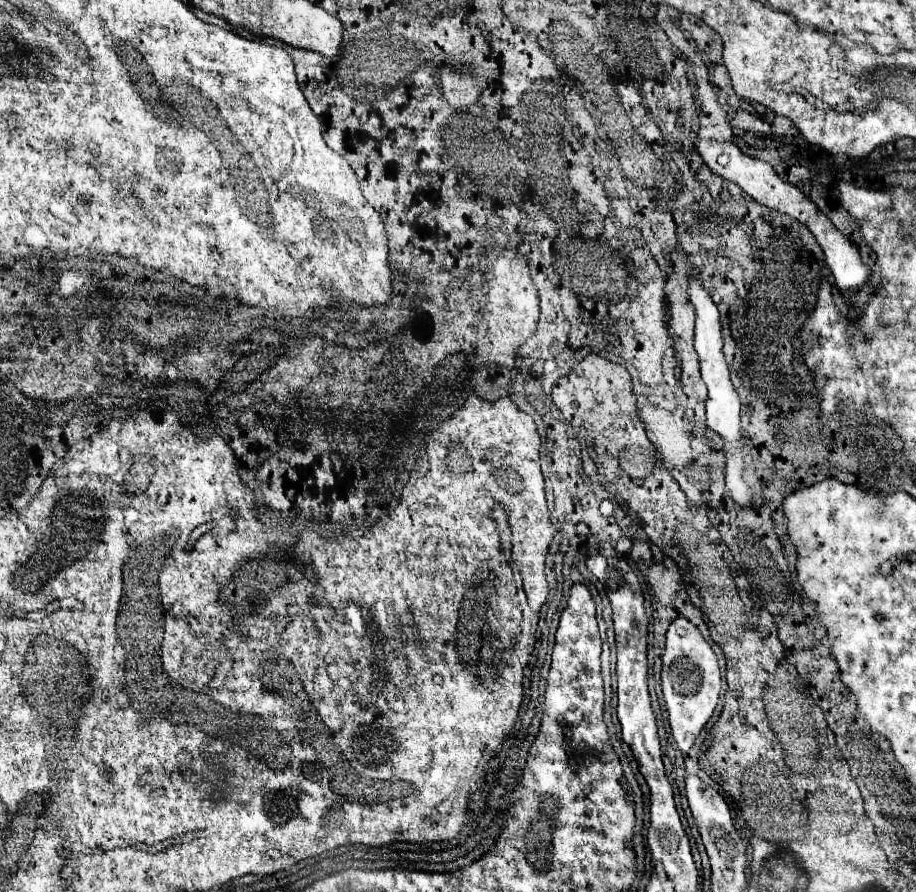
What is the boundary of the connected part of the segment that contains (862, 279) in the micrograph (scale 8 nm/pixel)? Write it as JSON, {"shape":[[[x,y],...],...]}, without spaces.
{"shape":[[[702,141],[702,143],[696,145],[696,149],[702,155],[702,159],[706,161],[706,165],[710,167],[712,173],[724,177],[726,181],[732,181],[732,183],[740,185],[760,205],[782,211],[782,213],[794,217],[796,221],[804,223],[812,231],[816,241],[820,243],[820,247],[822,247],[822,251],[826,255],[826,263],[830,267],[840,291],[858,291],[870,279],[870,269],[862,263],[858,249],[854,249],[854,245],[832,225],[832,221],[812,201],[808,201],[808,197],[796,185],[780,179],[770,163],[764,163],[760,159],[752,159],[752,157],[744,155],[734,143]]]}

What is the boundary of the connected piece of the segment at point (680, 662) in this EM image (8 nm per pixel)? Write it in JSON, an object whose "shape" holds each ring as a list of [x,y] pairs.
{"shape":[[[684,617],[674,619],[672,625],[668,627],[666,651],[662,655],[660,675],[662,675],[662,693],[666,701],[672,737],[680,751],[690,751],[694,739],[700,735],[700,731],[704,729],[704,725],[708,723],[708,719],[712,717],[718,705],[720,667],[708,641],[702,637],[696,625]]]}

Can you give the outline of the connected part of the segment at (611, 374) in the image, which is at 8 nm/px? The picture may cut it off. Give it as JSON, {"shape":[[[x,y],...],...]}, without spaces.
{"shape":[[[588,355],[554,385],[552,401],[562,415],[568,415],[572,429],[582,429],[582,433],[590,437],[586,445],[594,445],[594,449],[610,449],[610,441],[622,441],[622,449],[626,449],[626,445],[652,445],[636,415],[636,399],[624,365]]]}

